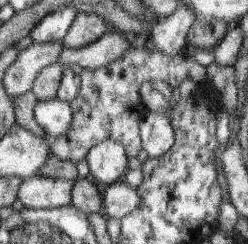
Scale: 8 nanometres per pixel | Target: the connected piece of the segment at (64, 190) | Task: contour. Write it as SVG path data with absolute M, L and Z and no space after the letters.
M36 174L26 178L18 189L25 208L59 208L71 205L73 178L49 178Z

